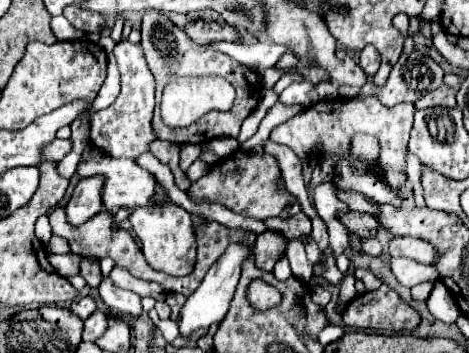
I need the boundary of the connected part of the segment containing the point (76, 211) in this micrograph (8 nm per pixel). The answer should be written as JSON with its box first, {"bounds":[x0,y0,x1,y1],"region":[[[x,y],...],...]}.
{"bounds":[65,181,103,227],"region":[[[79,181],[69,203],[65,205],[67,223],[73,227],[83,225],[93,215],[97,215],[103,209],[101,205],[101,181]]]}

